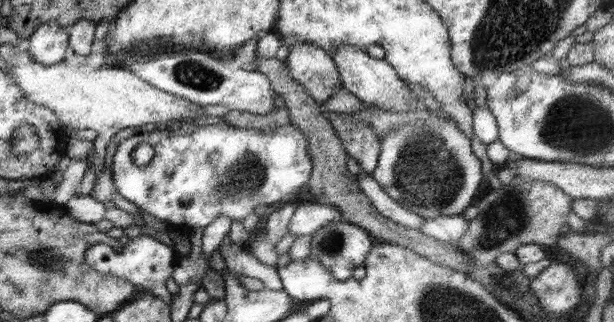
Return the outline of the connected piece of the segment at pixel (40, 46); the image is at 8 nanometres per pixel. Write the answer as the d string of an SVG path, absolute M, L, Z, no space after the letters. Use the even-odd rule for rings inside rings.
M53 21L42 24L35 32L22 42L35 62L43 65L55 65L61 63L70 52L68 47L68 34L63 26Z

